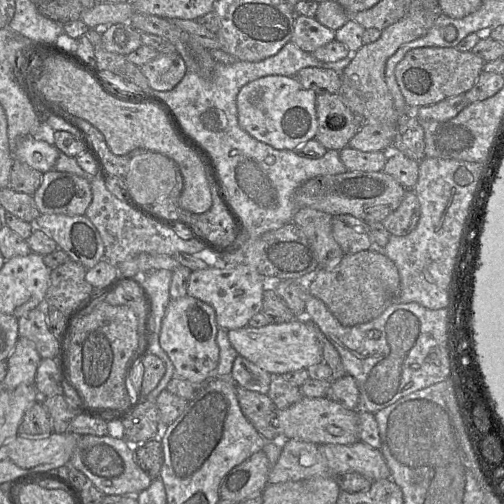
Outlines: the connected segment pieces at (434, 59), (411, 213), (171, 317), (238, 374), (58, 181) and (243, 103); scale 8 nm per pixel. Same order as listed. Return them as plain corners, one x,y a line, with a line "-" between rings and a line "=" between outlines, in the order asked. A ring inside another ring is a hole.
421,47
408,51
395,68
395,77
405,99
408,111
436,104
444,99
465,94
475,84
482,72
484,61
472,52
460,52
456,48
=
407,189
399,206
381,223
390,235
404,236
414,229
419,219
419,202
412,189
=
189,295
169,301
162,319
159,343
173,363
175,377
200,383
215,375
219,361
218,328
211,305
=
238,355
234,362
230,379
235,385
261,394
268,394
271,374
253,362
=
53,169
43,174
41,185
32,196
41,214
84,215
92,201
90,178
=
270,75
244,85
237,96
240,127
253,138
278,150
295,150
316,136
316,96
295,77

